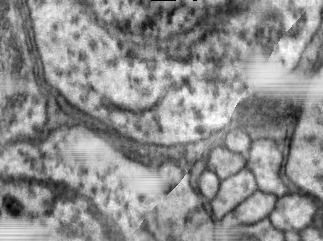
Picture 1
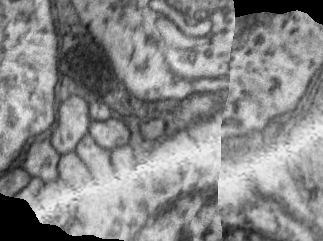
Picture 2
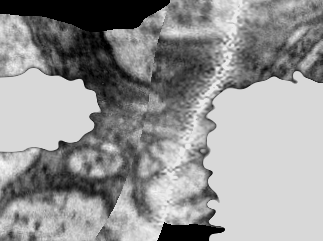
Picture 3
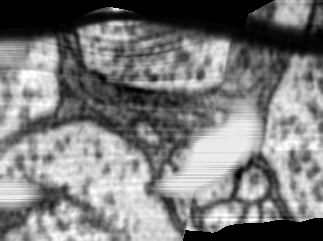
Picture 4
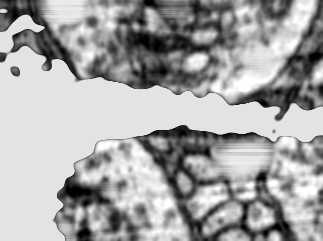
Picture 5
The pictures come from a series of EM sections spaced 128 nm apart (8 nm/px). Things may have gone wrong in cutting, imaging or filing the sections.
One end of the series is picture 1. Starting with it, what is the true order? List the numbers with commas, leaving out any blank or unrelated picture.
1, 2, 5, 4, 3

